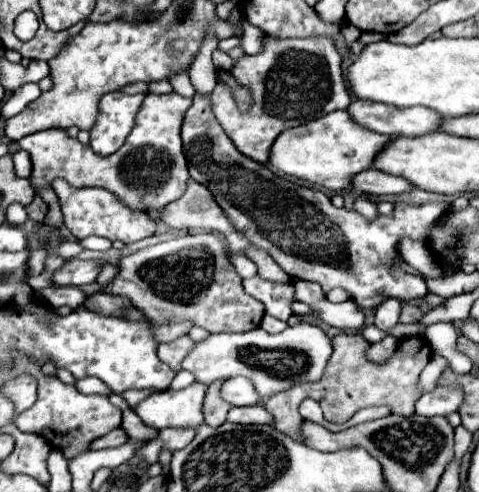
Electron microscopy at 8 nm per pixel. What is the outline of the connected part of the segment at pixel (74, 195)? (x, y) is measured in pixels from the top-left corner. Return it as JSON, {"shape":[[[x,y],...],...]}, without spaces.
{"shape":[[[55,179],[53,189],[55,189],[55,193],[59,197],[59,203],[61,203],[65,227],[71,231],[71,235],[77,241],[85,239],[89,235],[97,235],[97,237],[105,237],[109,241],[119,239],[125,245],[129,245],[129,243],[145,239],[145,237],[151,237],[157,231],[155,217],[149,211],[135,211],[135,209],[127,207],[121,199],[117,199],[117,195],[113,195],[107,189],[101,189],[101,187],[75,189],[63,179]]]}

